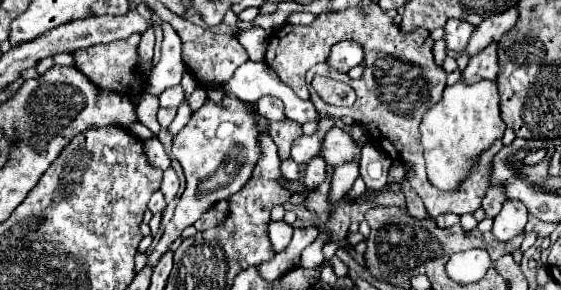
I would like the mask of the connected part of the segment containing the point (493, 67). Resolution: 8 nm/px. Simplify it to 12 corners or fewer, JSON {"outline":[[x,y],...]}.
{"outline":[[489,44],[461,72],[465,84],[495,80],[497,44]]}

